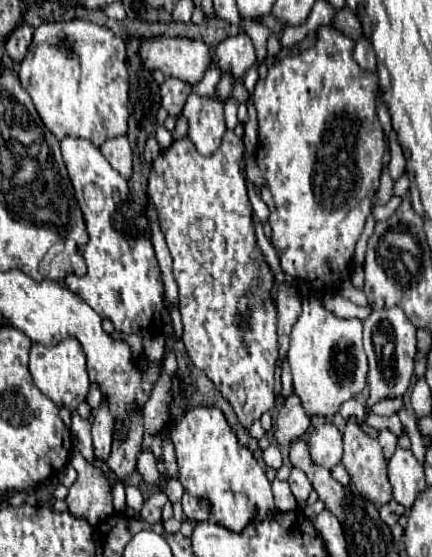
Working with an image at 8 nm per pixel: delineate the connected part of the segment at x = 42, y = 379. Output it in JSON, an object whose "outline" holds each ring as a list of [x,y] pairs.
{"outline":[[[76,338],[62,340],[56,346],[32,344],[30,374],[42,394],[46,394],[54,404],[64,406],[68,410],[76,410],[86,400],[86,394],[90,390],[90,380],[88,380],[88,372],[86,372],[86,358],[84,358],[82,346]]]}

